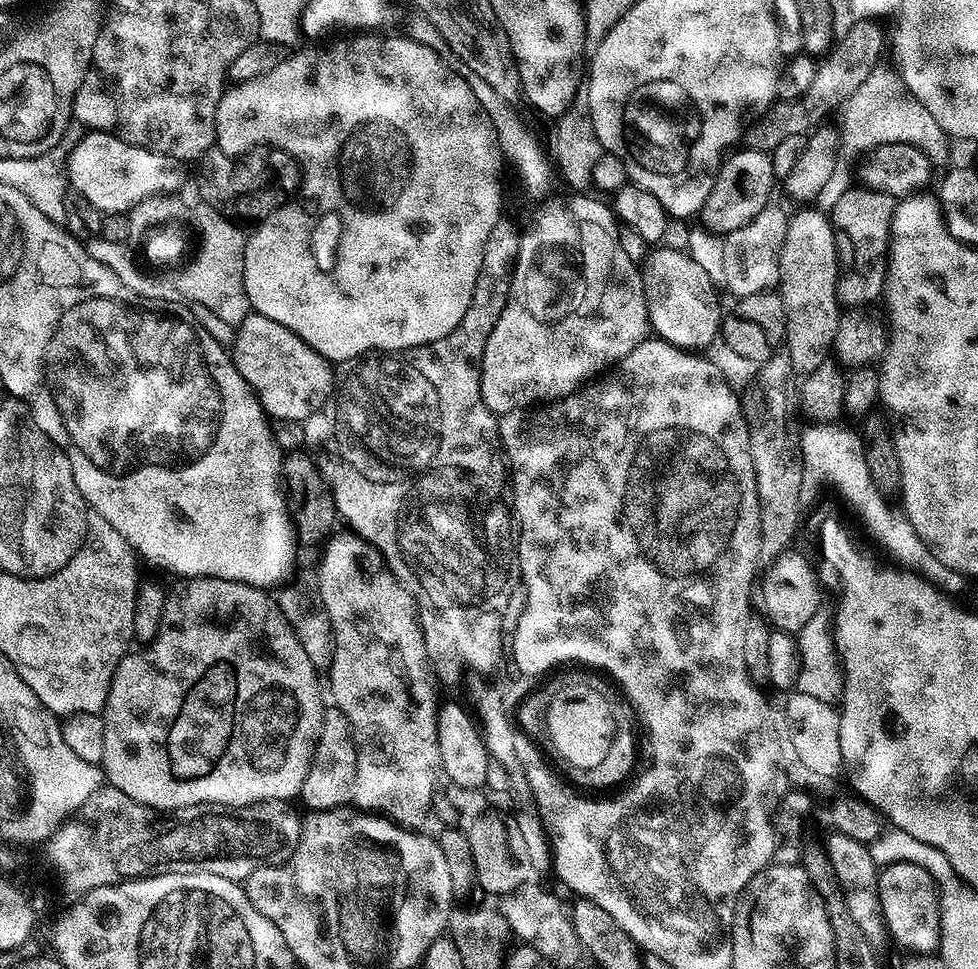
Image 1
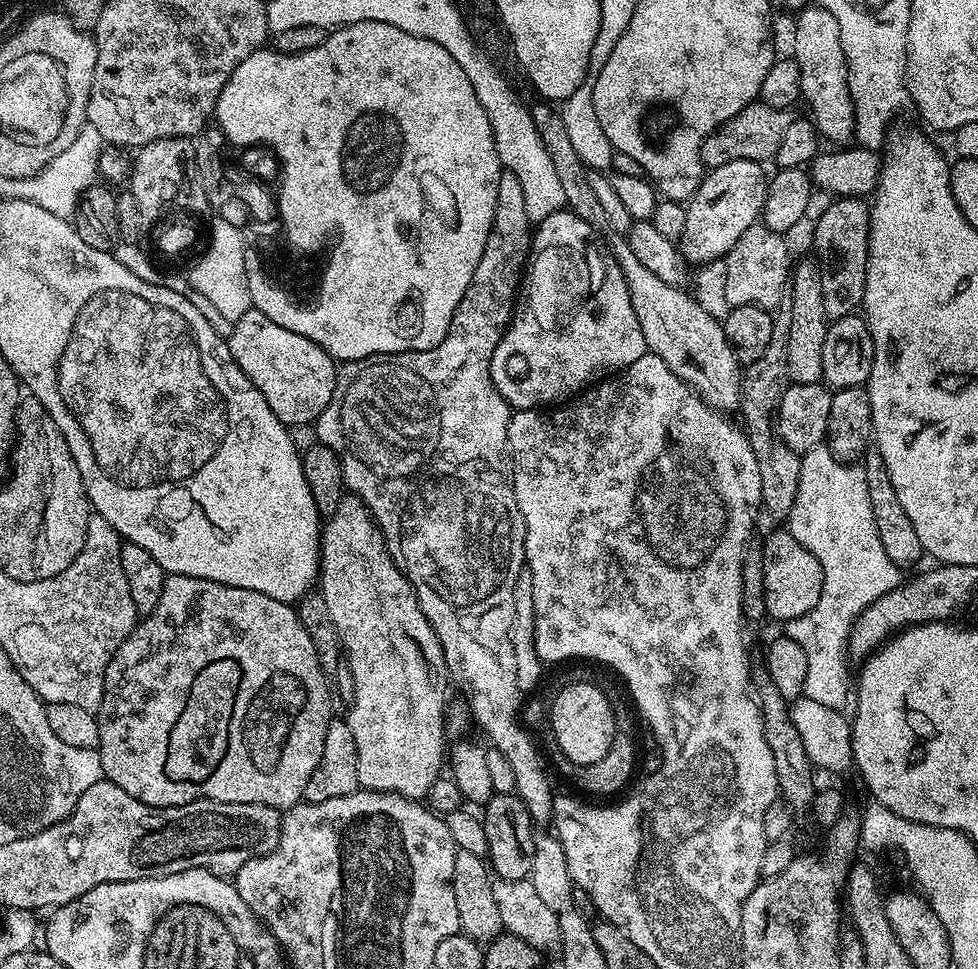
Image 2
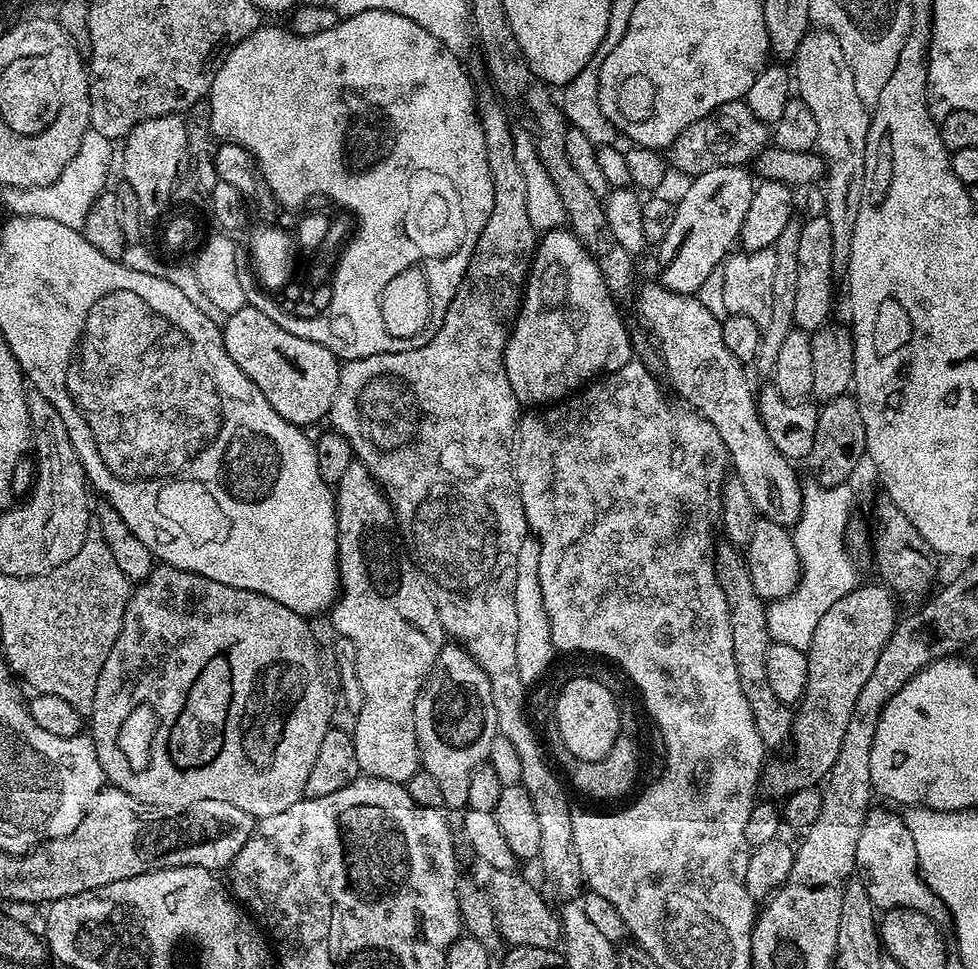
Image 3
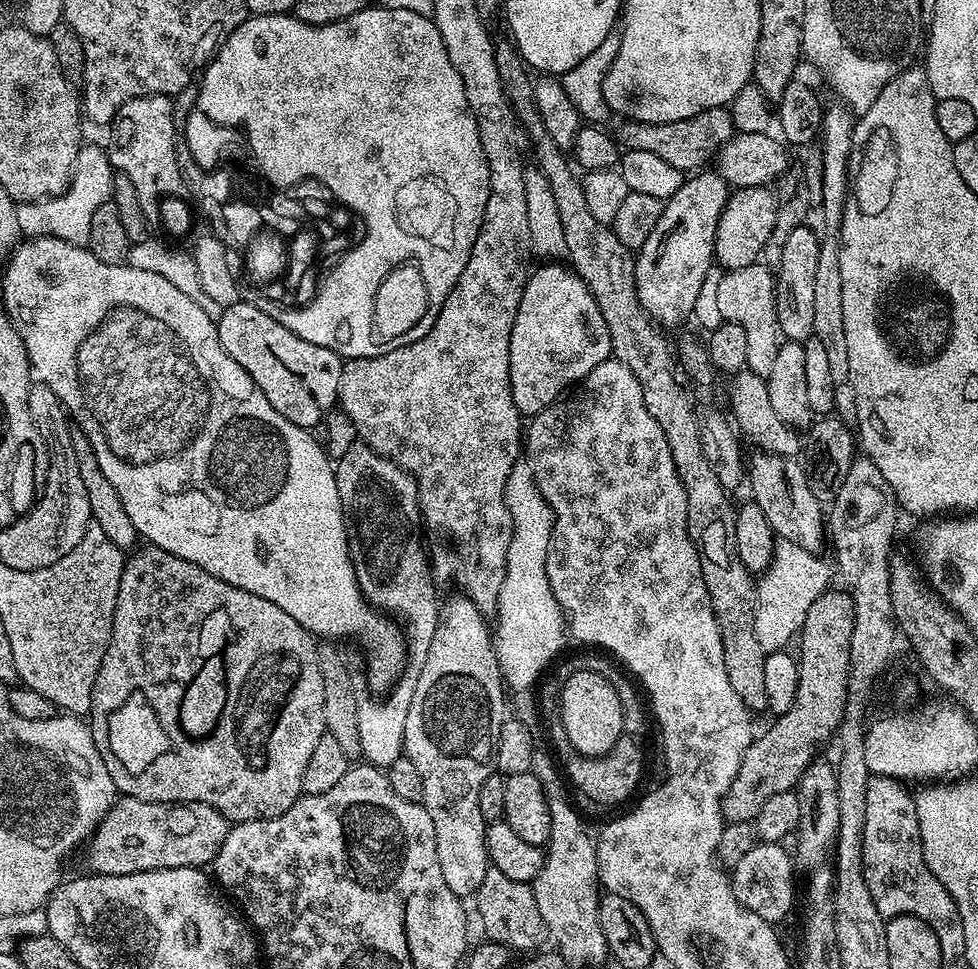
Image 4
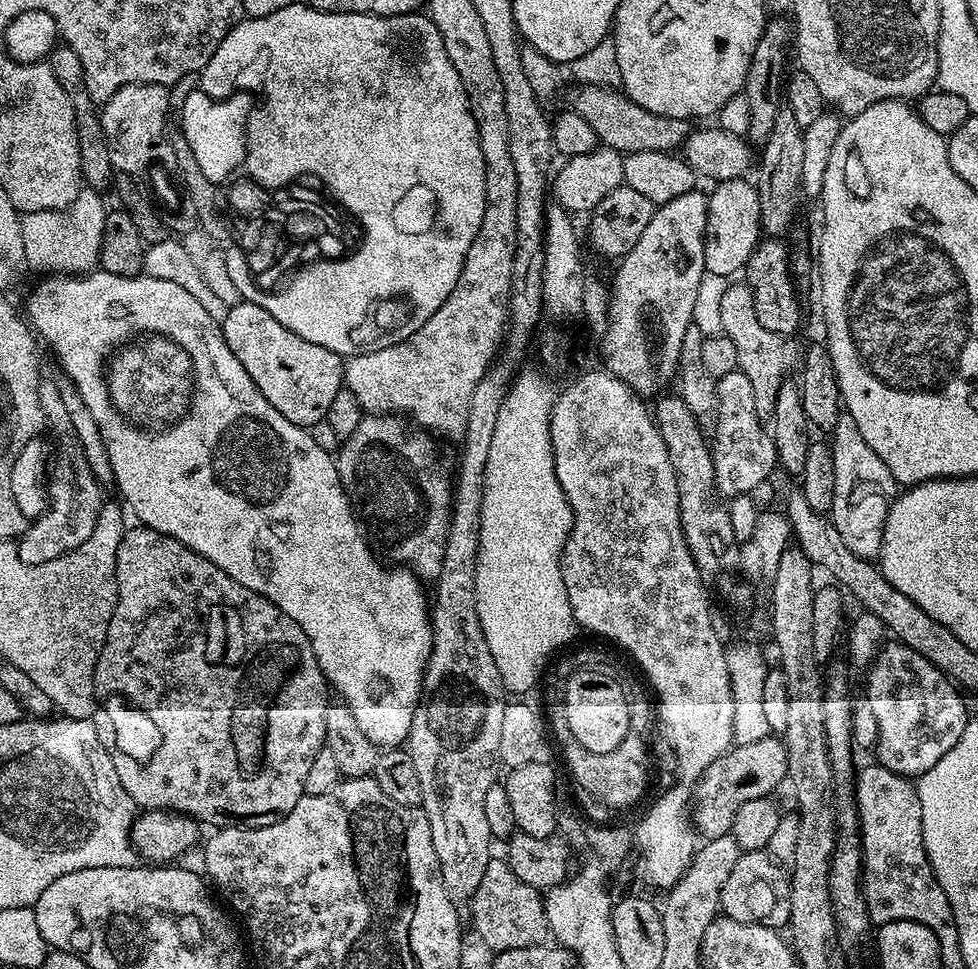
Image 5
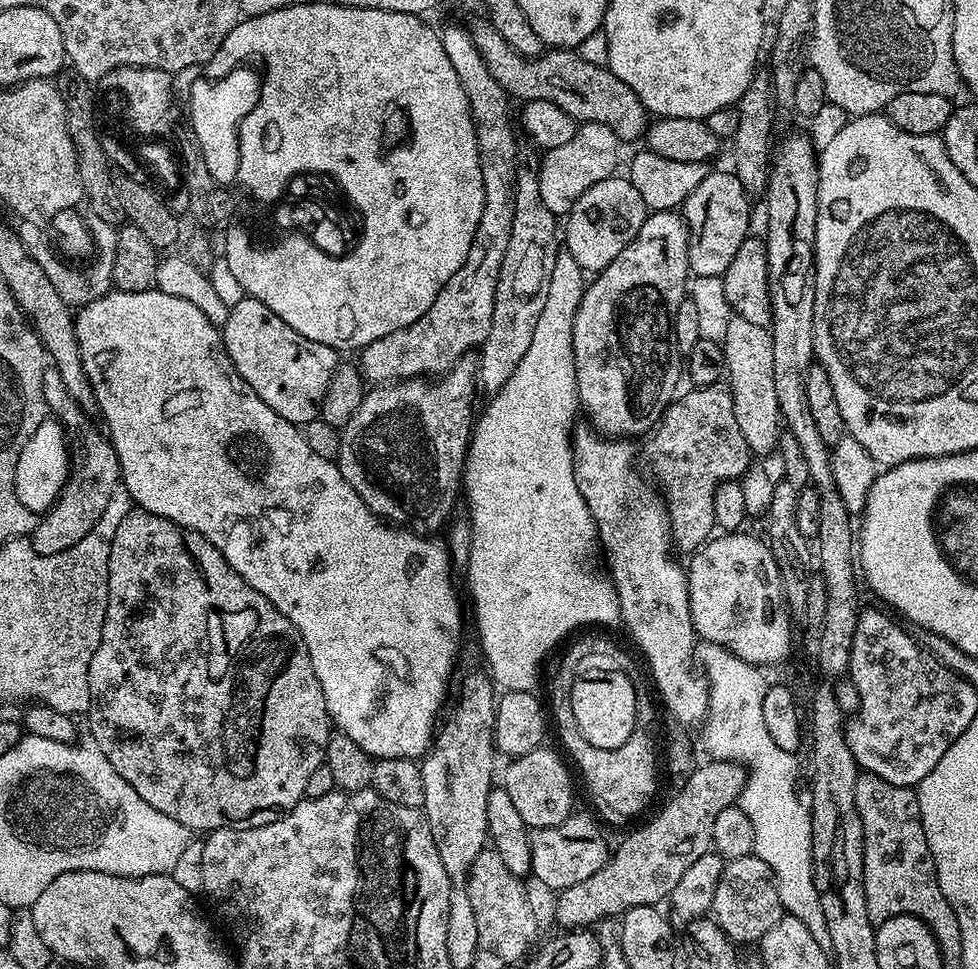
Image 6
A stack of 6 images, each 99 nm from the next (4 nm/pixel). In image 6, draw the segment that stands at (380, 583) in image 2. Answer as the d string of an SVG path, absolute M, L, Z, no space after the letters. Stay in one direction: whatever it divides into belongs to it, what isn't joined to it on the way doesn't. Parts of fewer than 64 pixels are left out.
M471 355L460 357L456 361L456 365L442 376L388 382L383 386L369 387L365 391L364 397L362 398L362 406L358 406L358 411L354 413L354 418L350 418L348 425L339 433L338 463L342 478L346 478L346 482L350 482L350 486L354 486L354 490L358 490L362 502L366 502L366 506L370 506L372 513L393 526L403 526L421 534L439 533L439 528L441 527L441 531L449 523L450 517L453 515L453 513L451 514L452 507L456 504L456 496L458 500L462 492L464 457L468 455L468 441L472 438L472 430L474 427L472 403L476 400L476 392L478 393L478 364Z

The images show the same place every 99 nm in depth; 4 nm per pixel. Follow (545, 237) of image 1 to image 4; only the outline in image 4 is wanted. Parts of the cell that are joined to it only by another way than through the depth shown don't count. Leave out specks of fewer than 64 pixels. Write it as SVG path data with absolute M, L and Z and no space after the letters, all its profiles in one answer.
M544 262L541 265L528 277L510 334L510 390L514 406L524 418L538 415L543 408L559 400L569 389L584 380L586 374L594 370L594 366L606 362L612 356L606 318L602 318L602 310L598 310L598 302L594 302L594 294L586 282L563 263Z

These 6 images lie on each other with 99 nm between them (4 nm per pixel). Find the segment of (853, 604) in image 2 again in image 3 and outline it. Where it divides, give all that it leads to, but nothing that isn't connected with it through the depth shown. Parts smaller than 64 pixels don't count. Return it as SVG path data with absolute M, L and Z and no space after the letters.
M815 478L803 485L800 518L791 529L792 541L800 559L800 583L788 596L767 605L765 616L769 641L806 650L814 638L818 622L822 622L822 614L826 614L838 598L846 598L846 594L858 587L856 564L852 561L853 553L846 539L854 516L849 488L847 483L827 488Z

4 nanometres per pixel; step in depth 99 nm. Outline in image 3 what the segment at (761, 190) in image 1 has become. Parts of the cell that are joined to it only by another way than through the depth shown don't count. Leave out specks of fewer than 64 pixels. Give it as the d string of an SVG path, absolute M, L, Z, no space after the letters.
M731 164L691 177L689 184L692 185L681 194L680 201L675 201L674 222L670 222L670 230L666 230L666 238L662 241L668 261L658 276L665 288L683 296L699 293L702 282L723 265L739 241L746 210L750 210L754 176L747 167Z

